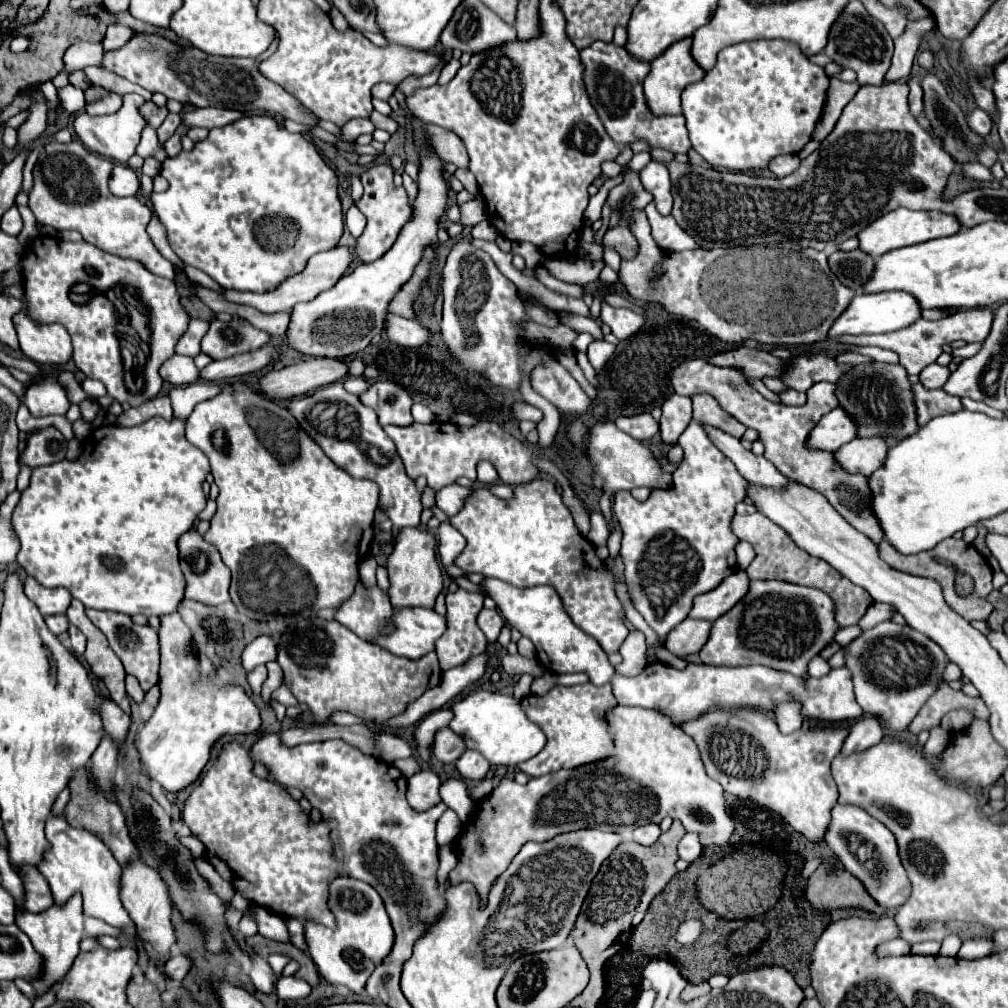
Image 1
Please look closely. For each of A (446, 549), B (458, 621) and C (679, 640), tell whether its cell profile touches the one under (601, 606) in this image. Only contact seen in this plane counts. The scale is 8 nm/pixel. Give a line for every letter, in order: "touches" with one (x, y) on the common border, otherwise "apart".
A: touches (462, 536)
B: apart
C: apart

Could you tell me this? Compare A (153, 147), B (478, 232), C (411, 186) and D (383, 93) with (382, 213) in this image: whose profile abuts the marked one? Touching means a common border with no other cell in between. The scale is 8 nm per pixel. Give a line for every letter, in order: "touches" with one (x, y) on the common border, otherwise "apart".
A: apart
B: apart
C: touches (407, 196)
D: apart

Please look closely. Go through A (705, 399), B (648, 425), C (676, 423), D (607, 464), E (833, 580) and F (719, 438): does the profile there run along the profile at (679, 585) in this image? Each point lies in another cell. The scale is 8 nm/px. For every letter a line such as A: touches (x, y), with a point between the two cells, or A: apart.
A: touches (698, 422)
B: apart
C: touches (683, 430)
D: touches (611, 502)
E: touches (731, 530)
F: touches (724, 454)

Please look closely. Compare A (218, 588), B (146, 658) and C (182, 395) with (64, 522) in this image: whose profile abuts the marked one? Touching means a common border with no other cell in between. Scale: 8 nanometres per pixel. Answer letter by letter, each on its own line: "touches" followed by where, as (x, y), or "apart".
A: touches (179, 560)
B: touches (108, 611)
C: touches (180, 417)

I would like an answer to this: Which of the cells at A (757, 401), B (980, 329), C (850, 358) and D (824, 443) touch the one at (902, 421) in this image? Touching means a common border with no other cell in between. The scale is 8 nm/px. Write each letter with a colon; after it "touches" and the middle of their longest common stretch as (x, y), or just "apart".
A: touches (834, 394)
B: touches (904, 368)
C: touches (863, 362)
D: touches (850, 418)

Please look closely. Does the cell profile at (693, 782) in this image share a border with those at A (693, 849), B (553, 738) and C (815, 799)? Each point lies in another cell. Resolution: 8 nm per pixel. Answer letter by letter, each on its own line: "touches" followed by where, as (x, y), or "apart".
A: touches (698, 837)
B: touches (593, 762)
C: touches (702, 760)

